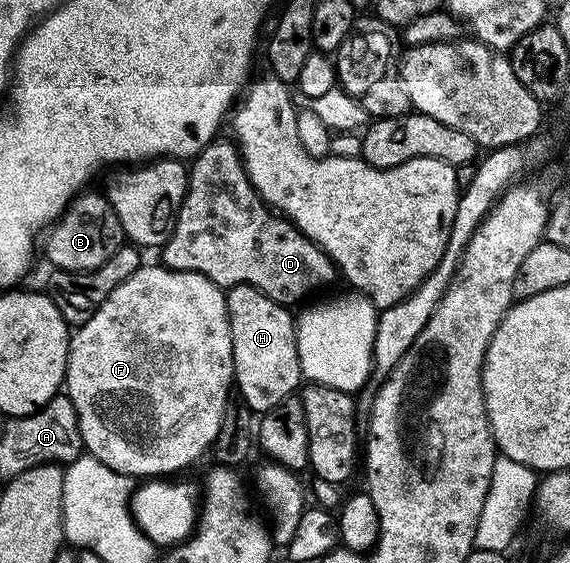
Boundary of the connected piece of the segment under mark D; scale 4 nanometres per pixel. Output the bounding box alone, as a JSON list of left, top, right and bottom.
[161,142,337,304]

